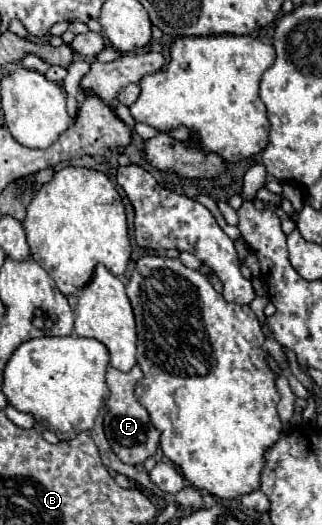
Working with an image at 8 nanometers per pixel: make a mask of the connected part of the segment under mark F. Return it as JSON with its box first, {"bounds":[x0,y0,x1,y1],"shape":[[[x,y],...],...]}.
{"bounds":[105,365,159,465],"shape":[[[135,365],[131,371],[123,373],[115,367],[107,369],[107,385],[109,385],[109,399],[107,399],[107,411],[105,411],[105,435],[115,451],[115,455],[129,465],[139,465],[147,457],[155,455],[159,447],[159,431],[153,427],[147,409],[135,399],[135,385],[141,381],[143,373],[139,365]]]}

